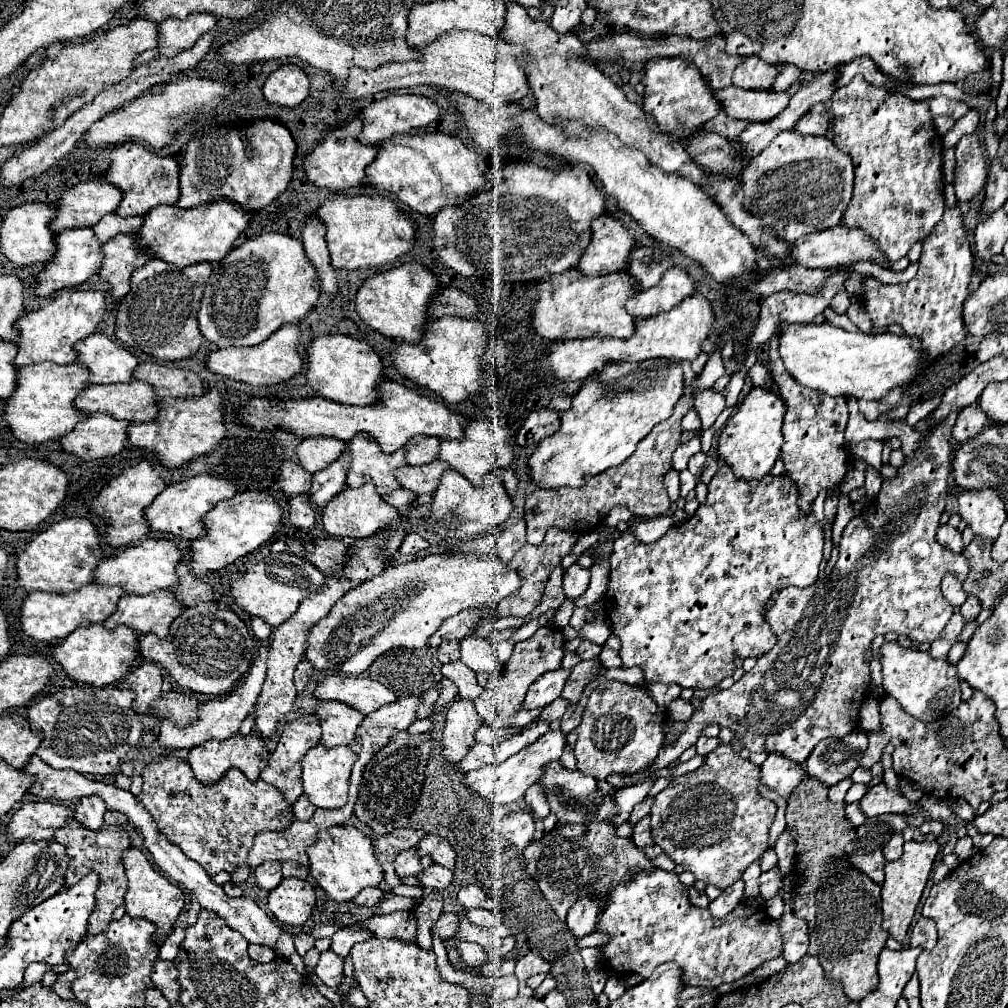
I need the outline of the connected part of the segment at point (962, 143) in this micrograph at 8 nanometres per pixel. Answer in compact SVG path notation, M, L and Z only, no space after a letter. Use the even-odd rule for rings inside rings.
M963 136L957 142L957 166L955 166L955 194L957 202L969 202L983 192L987 180L987 162L981 152L977 136Z

